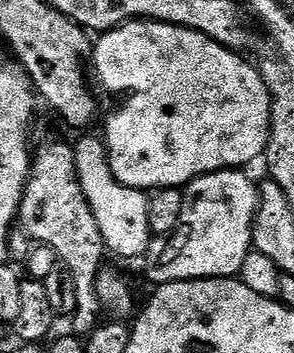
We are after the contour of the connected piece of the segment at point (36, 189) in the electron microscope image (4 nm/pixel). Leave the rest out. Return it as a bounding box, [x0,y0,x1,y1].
[18,140,107,334]

